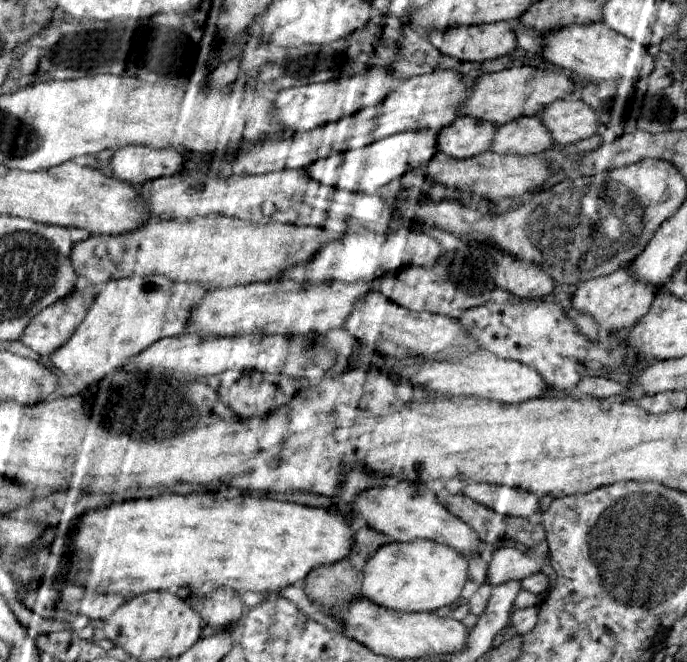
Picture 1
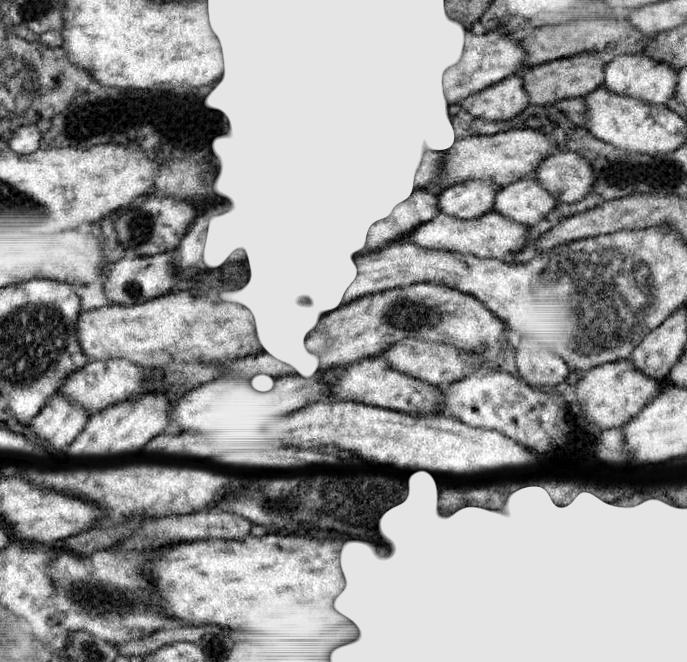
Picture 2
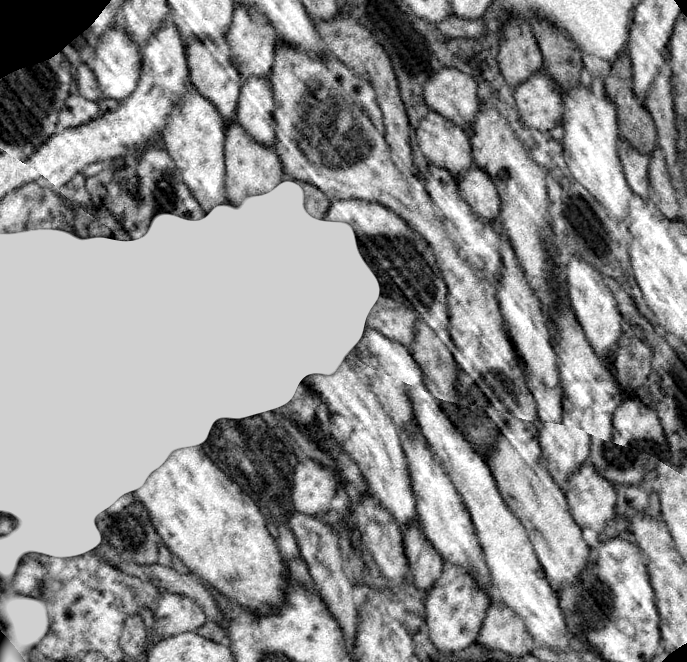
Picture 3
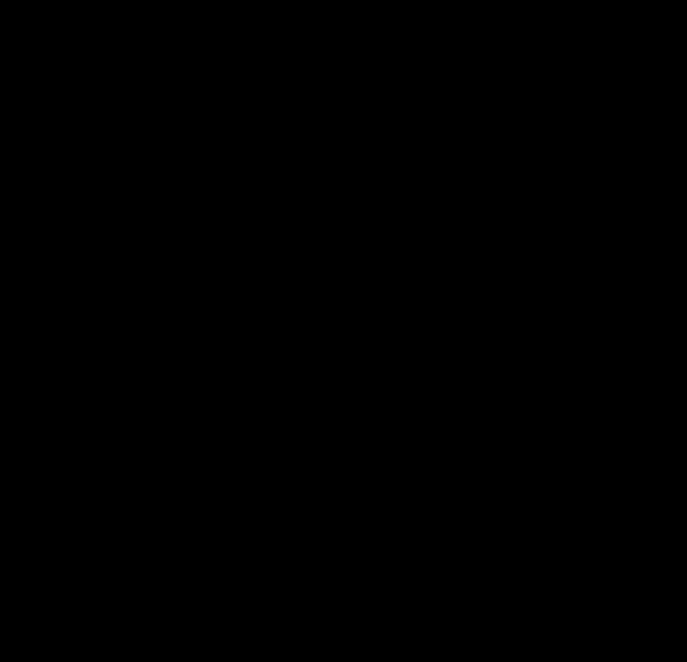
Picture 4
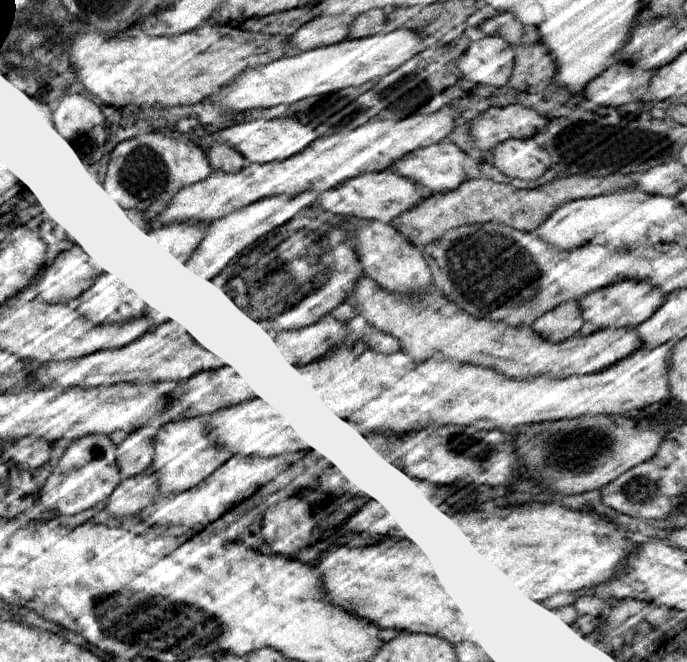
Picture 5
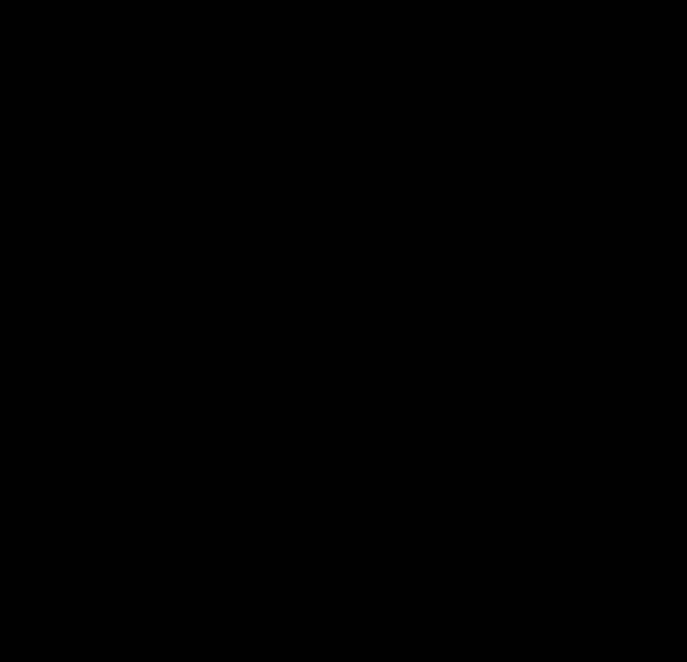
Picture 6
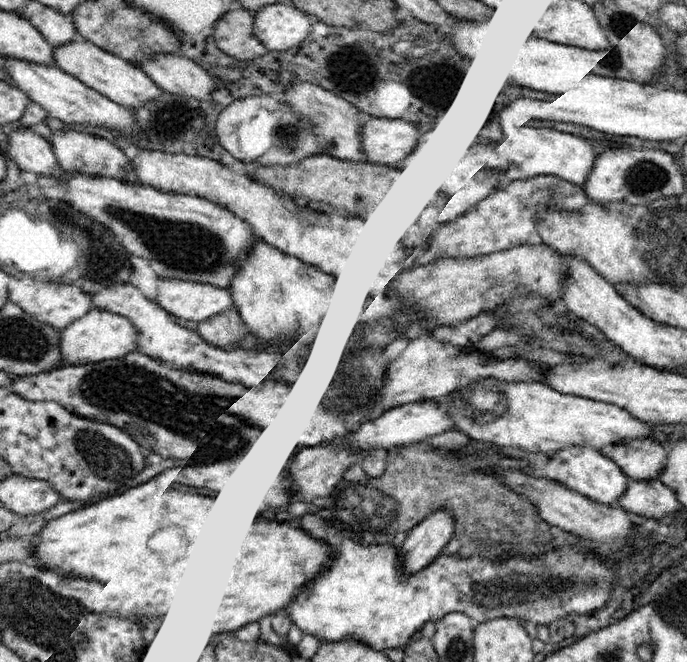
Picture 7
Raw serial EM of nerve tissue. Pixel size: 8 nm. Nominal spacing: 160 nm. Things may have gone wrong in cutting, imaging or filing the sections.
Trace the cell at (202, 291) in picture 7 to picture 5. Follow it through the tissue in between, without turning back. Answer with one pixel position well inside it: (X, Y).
(623, 304)

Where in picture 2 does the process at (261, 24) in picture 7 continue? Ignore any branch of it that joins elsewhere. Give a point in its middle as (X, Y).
(503, 102)

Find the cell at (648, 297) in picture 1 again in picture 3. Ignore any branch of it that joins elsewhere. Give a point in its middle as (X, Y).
(253, 174)

